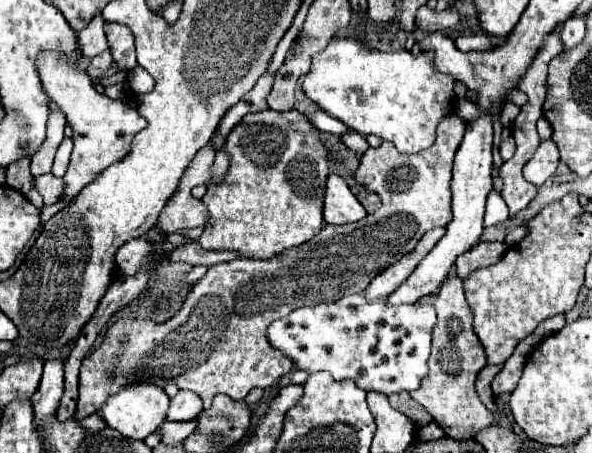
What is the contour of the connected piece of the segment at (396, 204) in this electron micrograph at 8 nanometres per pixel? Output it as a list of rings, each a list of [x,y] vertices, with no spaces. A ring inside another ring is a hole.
[[[450,112],[440,120],[434,144],[418,154],[400,154],[388,140],[378,148],[370,146],[360,158],[356,182],[380,197],[382,204],[374,214],[354,224],[326,224],[312,242],[282,252],[282,256],[268,262],[232,260],[212,264],[188,290],[180,310],[162,324],[150,318],[114,322],[104,342],[82,360],[78,416],[98,412],[116,388],[134,382],[158,386],[174,382],[182,390],[196,392],[204,400],[204,408],[210,408],[218,392],[238,400],[246,398],[254,386],[272,386],[292,370],[292,362],[282,352],[272,350],[266,340],[266,328],[276,318],[304,304],[340,300],[344,296],[344,272],[352,280],[370,284],[374,276],[408,254],[426,230],[446,226],[452,220],[450,172],[464,132],[464,120]],[[114,360],[118,362],[116,368],[112,366]]]

